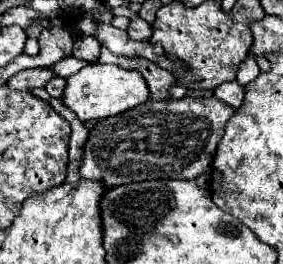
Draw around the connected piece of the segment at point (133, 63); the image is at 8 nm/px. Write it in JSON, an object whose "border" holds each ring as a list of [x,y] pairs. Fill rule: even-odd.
{"border":[[[102,46],[102,52],[100,52],[100,60],[98,62],[106,62],[106,64],[116,64],[116,66],[122,66],[122,68],[128,68],[128,70],[138,70],[150,92],[152,92],[152,100],[156,102],[168,102],[172,100],[170,96],[170,88],[176,84],[176,78],[166,72],[164,68],[158,68],[154,62],[150,60],[142,60],[142,58],[124,58],[124,56],[114,56],[108,48]]]}

